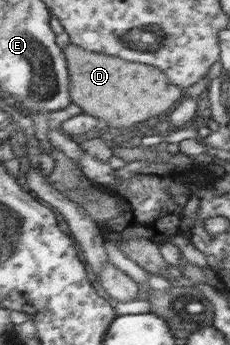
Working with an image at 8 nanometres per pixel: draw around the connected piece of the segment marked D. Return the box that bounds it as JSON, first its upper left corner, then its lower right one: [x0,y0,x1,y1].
[63,43,185,127]

